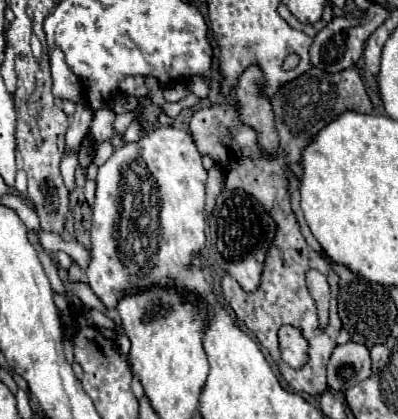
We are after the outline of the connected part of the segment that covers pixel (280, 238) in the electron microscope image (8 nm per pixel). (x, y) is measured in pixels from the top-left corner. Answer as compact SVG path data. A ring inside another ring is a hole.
M310 68L302 76L298 76L292 82L286 82L278 88L278 92L272 96L272 110L278 130L278 148L276 156L268 158L260 146L258 146L258 134L254 128L244 124L240 120L238 108L230 104L218 104L210 108L200 108L194 112L190 120L190 134L194 138L194 144L202 156L210 156L222 170L224 170L224 188L226 190L244 190L252 194L264 210L272 216L276 222L276 236L268 248L262 280L258 290L244 292L238 282L224 274L222 278L222 296L228 302L228 306L234 310L238 320L246 324L250 332L256 334L260 344L268 350L272 360L278 364L278 370L282 378L288 382L290 388L296 392L306 392L310 396L320 396L326 392L326 360L330 358L336 336L340 332L340 320L336 310L336 294L338 294L338 274L332 270L332 262L322 256L320 252L312 250L308 242L304 240L296 214L290 206L290 180L302 178L302 154L304 148L314 140L314 136L328 126L332 120L336 120L340 114L354 110L362 114L372 114L372 102L366 94L366 88L362 84L360 74L354 68L342 70L342 74L328 74L318 68ZM318 270L328 278L328 284L332 288L330 298L330 324L326 330L318 330L318 318L316 318L316 306L306 286L306 272ZM290 324L298 330L302 330L302 336L308 342L308 360L302 368L290 368L278 348L278 330L280 326Z

